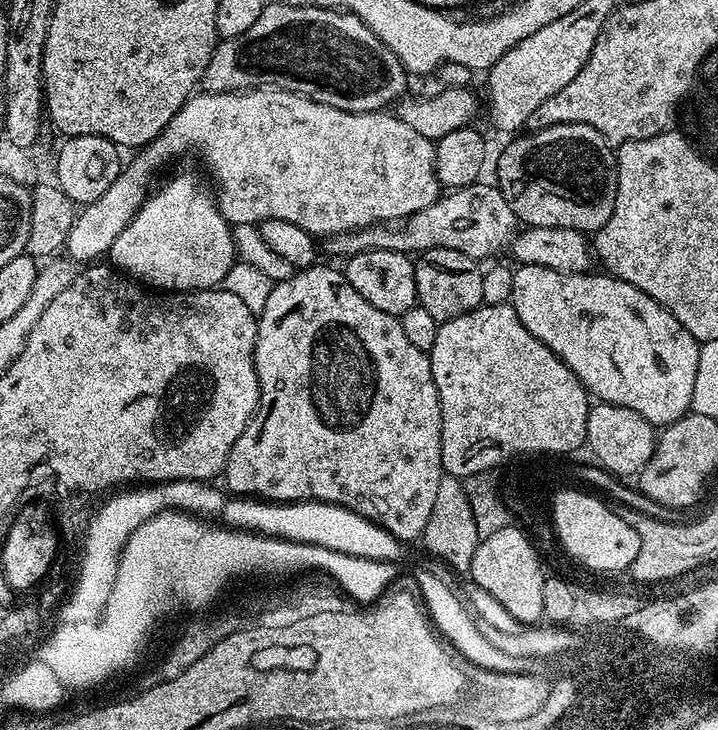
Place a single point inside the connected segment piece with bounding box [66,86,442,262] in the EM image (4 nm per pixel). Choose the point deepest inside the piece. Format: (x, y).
(273, 154)

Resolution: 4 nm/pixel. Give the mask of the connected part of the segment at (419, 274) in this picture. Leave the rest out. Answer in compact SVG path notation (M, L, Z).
M431 248L419 253L414 260L414 282L418 303L438 322L453 320L484 304L482 298L481 265L466 253L449 248Z

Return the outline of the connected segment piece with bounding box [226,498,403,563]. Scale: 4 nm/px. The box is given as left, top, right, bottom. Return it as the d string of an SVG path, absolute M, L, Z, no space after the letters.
M236 498L226 506L227 522L231 527L257 532L261 535L302 544L320 545L348 556L367 560L399 561L403 545L379 524L365 519L356 512L324 501L297 501L279 504L254 498Z

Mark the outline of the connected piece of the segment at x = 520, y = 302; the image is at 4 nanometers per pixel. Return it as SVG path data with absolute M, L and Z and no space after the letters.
M533 264L519 265L514 271L512 309L518 314L522 326L541 340L597 401L626 406L642 414L642 418L654 426L675 424L688 415L692 407L701 341L695 340L672 312L642 290L614 276L592 275L559 272Z

